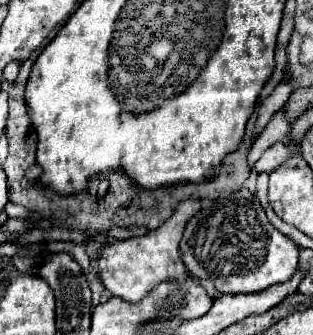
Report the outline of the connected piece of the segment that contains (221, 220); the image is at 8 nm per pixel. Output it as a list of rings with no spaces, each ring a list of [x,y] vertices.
[[[241,188],[225,198],[203,204],[187,222],[181,254],[195,278],[209,278],[219,294],[253,294],[287,282],[297,270],[297,248],[269,220],[255,196]]]

